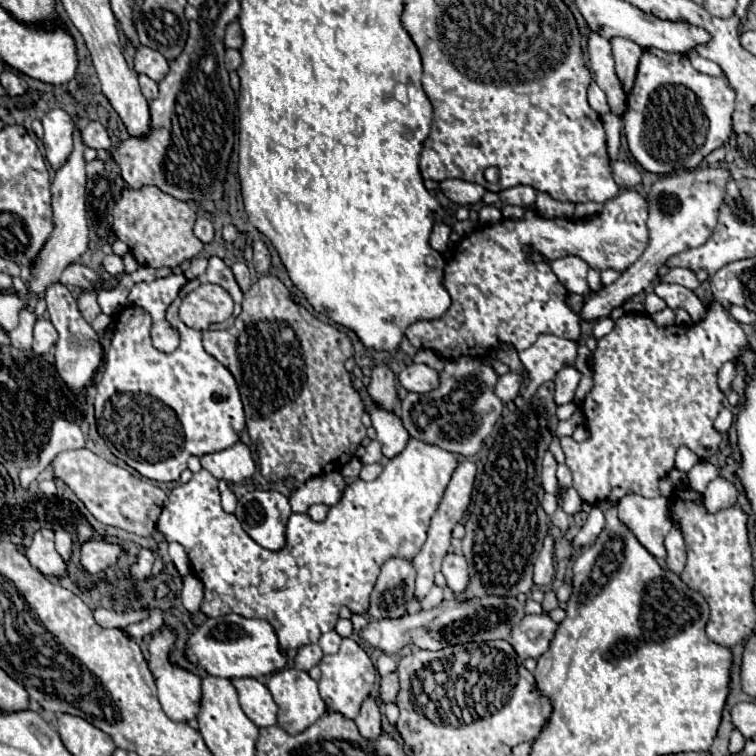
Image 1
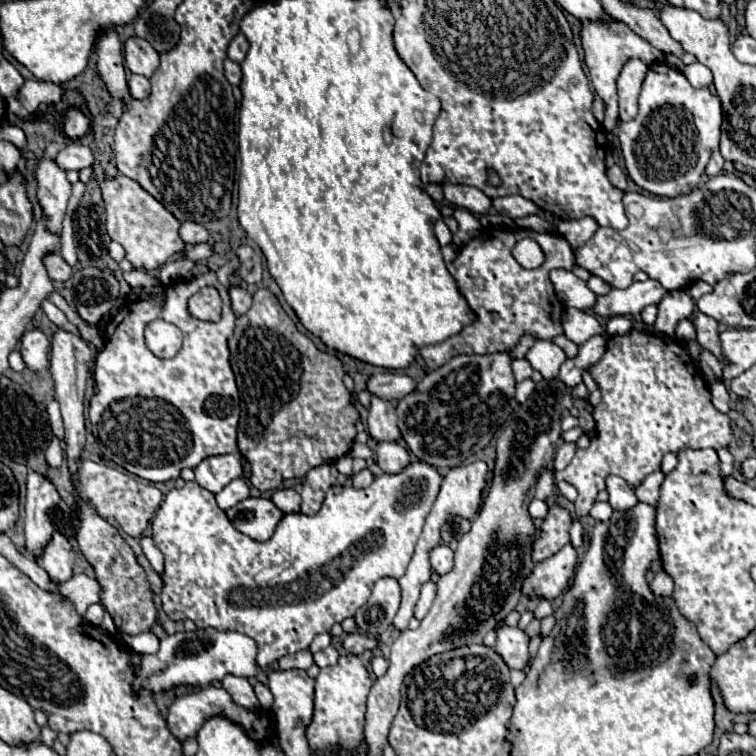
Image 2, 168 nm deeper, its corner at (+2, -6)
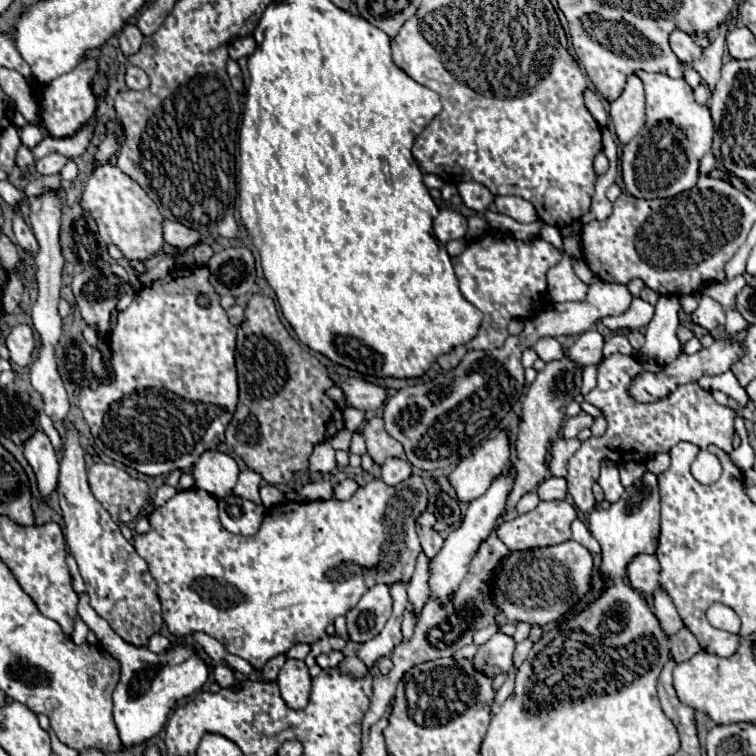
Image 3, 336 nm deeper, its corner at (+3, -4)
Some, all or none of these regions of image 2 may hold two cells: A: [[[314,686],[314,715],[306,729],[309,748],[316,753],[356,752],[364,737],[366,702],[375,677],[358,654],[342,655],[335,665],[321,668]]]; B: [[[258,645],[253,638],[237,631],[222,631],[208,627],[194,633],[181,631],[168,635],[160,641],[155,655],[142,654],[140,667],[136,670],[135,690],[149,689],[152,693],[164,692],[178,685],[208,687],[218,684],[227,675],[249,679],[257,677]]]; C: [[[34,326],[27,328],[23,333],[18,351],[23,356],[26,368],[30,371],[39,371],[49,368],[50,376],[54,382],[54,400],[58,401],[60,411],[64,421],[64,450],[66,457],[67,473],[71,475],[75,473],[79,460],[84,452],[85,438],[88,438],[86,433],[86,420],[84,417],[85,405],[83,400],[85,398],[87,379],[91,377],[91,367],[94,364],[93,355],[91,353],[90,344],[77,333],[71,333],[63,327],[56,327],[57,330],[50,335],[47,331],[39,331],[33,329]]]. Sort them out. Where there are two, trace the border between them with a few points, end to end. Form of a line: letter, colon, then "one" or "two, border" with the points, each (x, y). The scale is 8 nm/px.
A: one
B: one
C: two, border (50, 336), (49, 352), (49, 367)

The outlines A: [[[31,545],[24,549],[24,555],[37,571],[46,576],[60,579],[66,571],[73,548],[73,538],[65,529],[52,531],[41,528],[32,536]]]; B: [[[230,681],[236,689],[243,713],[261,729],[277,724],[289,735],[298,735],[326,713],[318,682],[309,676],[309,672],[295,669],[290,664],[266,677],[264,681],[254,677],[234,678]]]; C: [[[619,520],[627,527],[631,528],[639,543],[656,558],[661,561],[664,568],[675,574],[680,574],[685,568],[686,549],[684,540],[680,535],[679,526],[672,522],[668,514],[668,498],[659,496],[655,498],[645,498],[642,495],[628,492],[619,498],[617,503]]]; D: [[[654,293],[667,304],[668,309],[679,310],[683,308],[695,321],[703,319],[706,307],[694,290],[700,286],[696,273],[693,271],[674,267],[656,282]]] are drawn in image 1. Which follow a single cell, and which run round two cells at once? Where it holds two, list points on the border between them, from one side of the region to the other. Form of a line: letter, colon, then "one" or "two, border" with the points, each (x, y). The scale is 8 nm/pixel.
A: two, border (54, 531), (54, 549), (66, 562)
B: two, border (264, 680), (265, 686), (277, 708), (276, 723)
C: two, border (675, 525), (664, 536), (662, 541), (665, 549), (662, 561)
D: two, border (658, 281), (680, 284), (693, 290)

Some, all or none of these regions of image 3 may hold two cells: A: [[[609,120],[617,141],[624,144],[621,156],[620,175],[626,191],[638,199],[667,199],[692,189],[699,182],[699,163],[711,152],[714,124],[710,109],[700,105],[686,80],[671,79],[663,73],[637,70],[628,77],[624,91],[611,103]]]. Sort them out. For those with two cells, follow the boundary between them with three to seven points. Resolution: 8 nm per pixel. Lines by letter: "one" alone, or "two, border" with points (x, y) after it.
A: two, border (635, 73), (644, 89), (645, 119), (643, 126), (624, 144)

